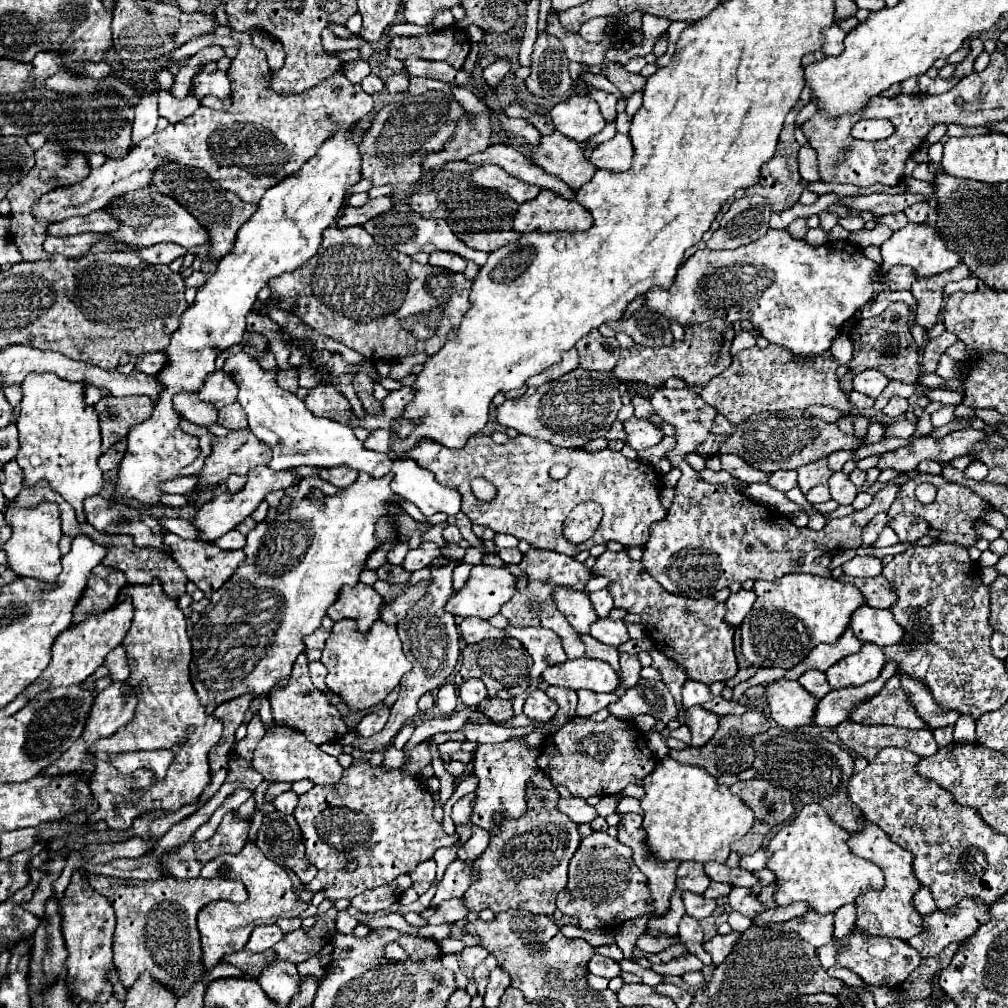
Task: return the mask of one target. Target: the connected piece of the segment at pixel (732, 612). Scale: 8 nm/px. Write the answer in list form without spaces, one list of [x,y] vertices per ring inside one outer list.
[[[739,590],[737,594],[731,594],[725,602],[725,606],[727,606],[725,622],[731,628],[737,628],[741,624],[741,620],[745,618],[745,614],[751,610],[753,602],[755,602],[755,592],[753,590]]]

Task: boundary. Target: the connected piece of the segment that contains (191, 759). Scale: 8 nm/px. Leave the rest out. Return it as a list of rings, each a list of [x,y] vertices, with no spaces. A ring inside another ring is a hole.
[[[159,582],[147,586],[127,584],[119,594],[119,600],[129,596],[135,606],[135,620],[129,628],[129,634],[123,640],[131,676],[127,684],[141,686],[137,712],[133,722],[125,730],[119,730],[111,738],[103,738],[93,744],[93,754],[103,752],[139,752],[139,750],[161,750],[173,748],[181,738],[185,742],[177,750],[165,778],[157,780],[155,774],[146,769],[135,772],[141,787],[148,788],[143,798],[131,808],[135,816],[149,812],[175,812],[187,804],[197,804],[201,792],[211,782],[209,774],[209,750],[219,742],[223,724],[217,716],[207,714],[199,704],[197,692],[191,686],[189,662],[191,662],[191,640],[187,636],[187,624],[183,612],[177,608],[177,602],[167,598]]]

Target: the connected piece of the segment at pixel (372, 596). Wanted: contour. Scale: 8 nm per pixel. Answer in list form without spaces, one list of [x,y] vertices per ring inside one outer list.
[[[359,582],[357,586],[341,588],[341,594],[333,602],[333,606],[329,606],[327,616],[335,622],[343,618],[355,618],[359,624],[357,628],[361,632],[367,632],[373,626],[373,622],[379,618],[381,604],[383,598],[375,592],[375,588]]]

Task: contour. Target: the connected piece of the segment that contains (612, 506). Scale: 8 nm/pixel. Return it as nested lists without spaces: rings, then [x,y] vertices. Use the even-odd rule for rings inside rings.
[[[475,434],[463,448],[447,448],[431,438],[421,438],[409,452],[405,452],[405,456],[431,470],[441,486],[455,488],[463,498],[461,510],[473,524],[483,524],[495,532],[527,540],[533,548],[555,550],[567,556],[589,550],[593,544],[607,544],[609,540],[617,540],[625,548],[645,546],[651,524],[667,516],[659,502],[661,478],[653,466],[629,460],[621,452],[613,452],[609,448],[587,454],[581,448],[559,448],[525,434],[511,438],[507,444],[495,444],[491,436]],[[553,464],[569,466],[569,474],[563,480],[553,480],[549,476],[549,468]],[[477,476],[495,484],[497,496],[491,502],[483,502],[473,496],[469,482]],[[583,500],[599,502],[603,508],[603,520],[587,542],[573,544],[563,534],[563,520]]]

